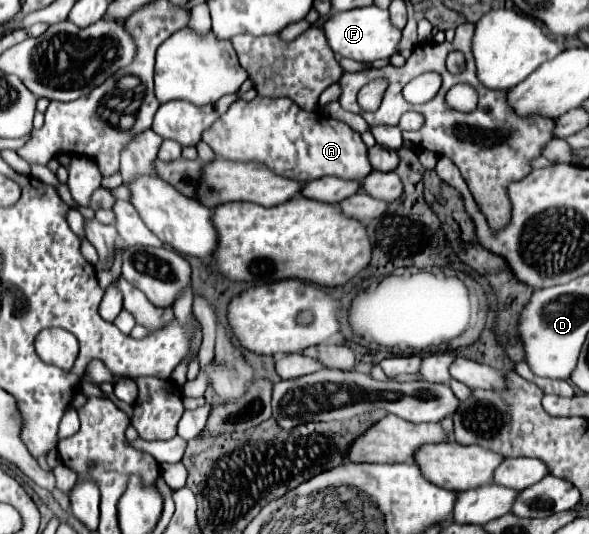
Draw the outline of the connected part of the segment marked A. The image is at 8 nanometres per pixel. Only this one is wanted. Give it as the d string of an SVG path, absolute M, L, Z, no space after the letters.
M254 97L252 101L234 101L228 107L226 115L222 115L218 121L214 121L204 131L202 141L206 141L212 147L216 157L230 159L230 161L244 161L244 163L248 163L248 161L264 163L276 175L294 179L298 183L306 183L306 181L312 181L312 179L318 179L324 175L362 181L372 171L372 167L368 163L368 149L366 149L360 133L350 129L346 123L324 115L322 111L312 111L312 113L304 111L292 99L286 99L286 97L278 97L278 99Z

